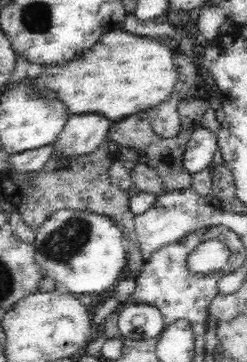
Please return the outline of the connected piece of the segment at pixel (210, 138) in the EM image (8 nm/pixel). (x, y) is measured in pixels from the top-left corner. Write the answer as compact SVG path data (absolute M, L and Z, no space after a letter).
M205 126L198 127L186 143L183 154L183 168L191 174L210 166L213 153L218 147L218 134L210 131Z

